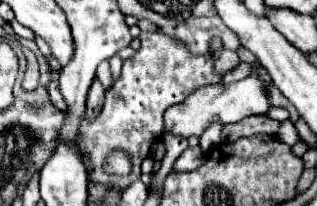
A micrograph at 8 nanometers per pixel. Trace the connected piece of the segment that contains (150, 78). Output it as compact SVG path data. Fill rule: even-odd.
M140 33L142 47L132 59L124 61L122 77L114 83L112 89L106 91L106 105L100 111L100 115L94 121L82 119L78 147L80 153L88 153L94 165L92 179L108 183L112 177L108 177L102 169L104 159L114 151L122 149L132 159L132 171L130 175L120 178L118 187L126 189L132 181L140 179L140 163L150 155L150 147L156 139L162 135L162 115L170 105L182 103L196 87L208 85L208 83L220 83L222 75L214 71L214 59L212 55L194 55L186 47L182 47L182 41L174 37L164 37L164 33Z

